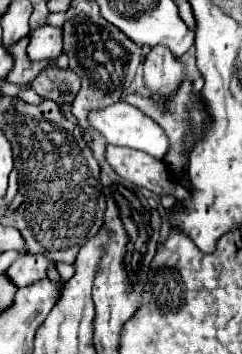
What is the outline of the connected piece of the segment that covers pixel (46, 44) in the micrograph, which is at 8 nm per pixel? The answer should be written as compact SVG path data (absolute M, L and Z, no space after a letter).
M43 26L37 28L31 36L31 46L27 46L27 54L33 62L37 60L55 60L63 50L61 28Z

